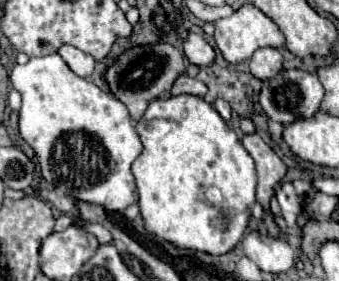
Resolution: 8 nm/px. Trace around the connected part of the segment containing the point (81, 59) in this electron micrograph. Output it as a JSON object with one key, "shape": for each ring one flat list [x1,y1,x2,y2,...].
{"shape":[[63,44,63,46,59,48,59,56,67,62,67,66,69,66,77,76,87,78,87,76,91,76,91,74,93,74,95,60,93,60,89,54,81,52,79,48,69,46,69,44]]}

